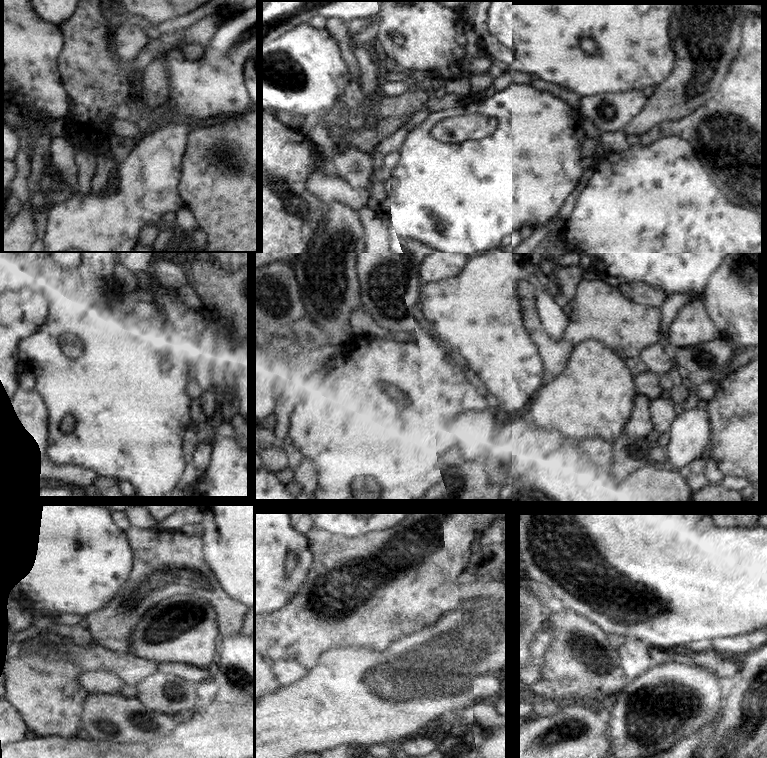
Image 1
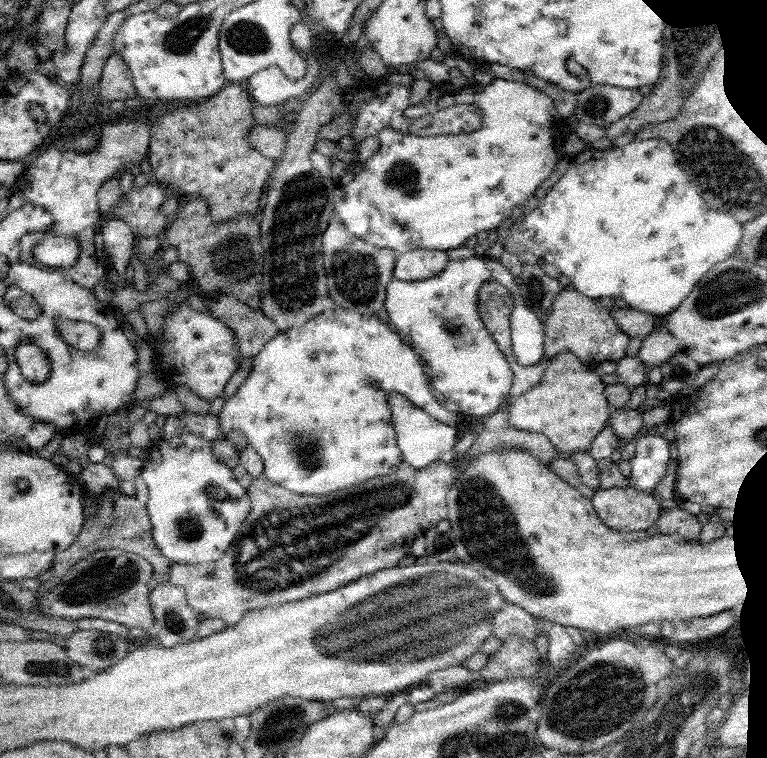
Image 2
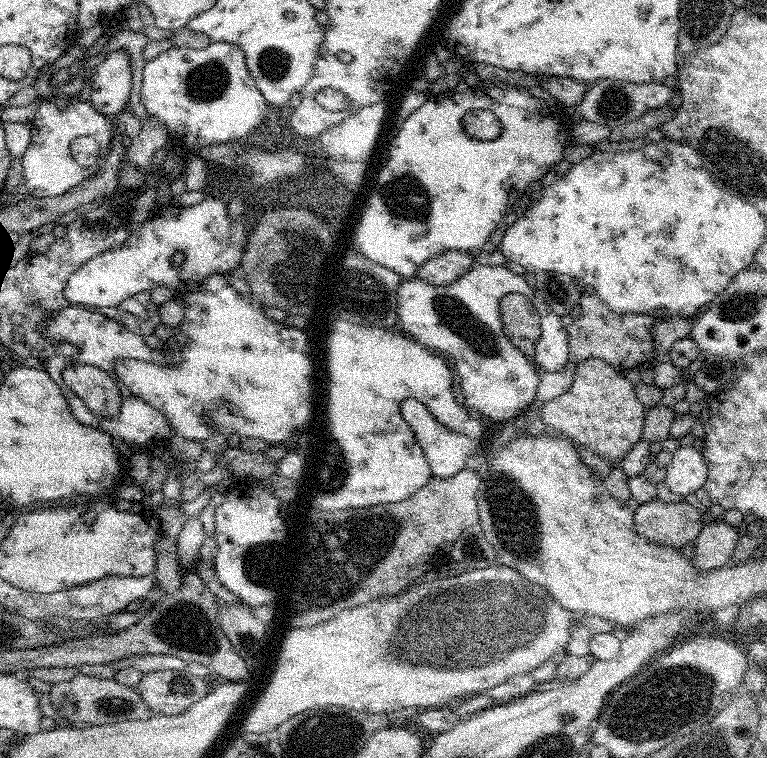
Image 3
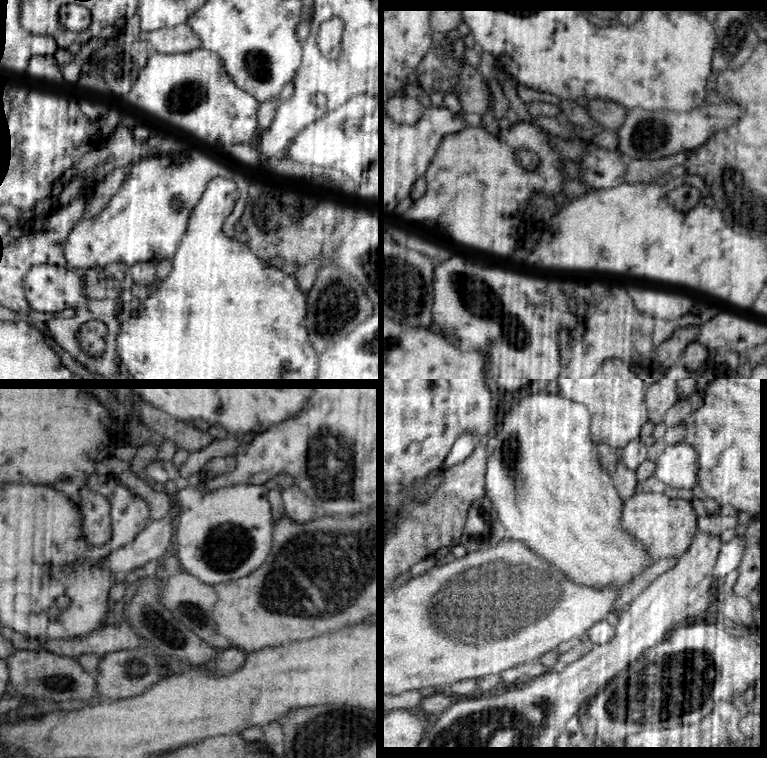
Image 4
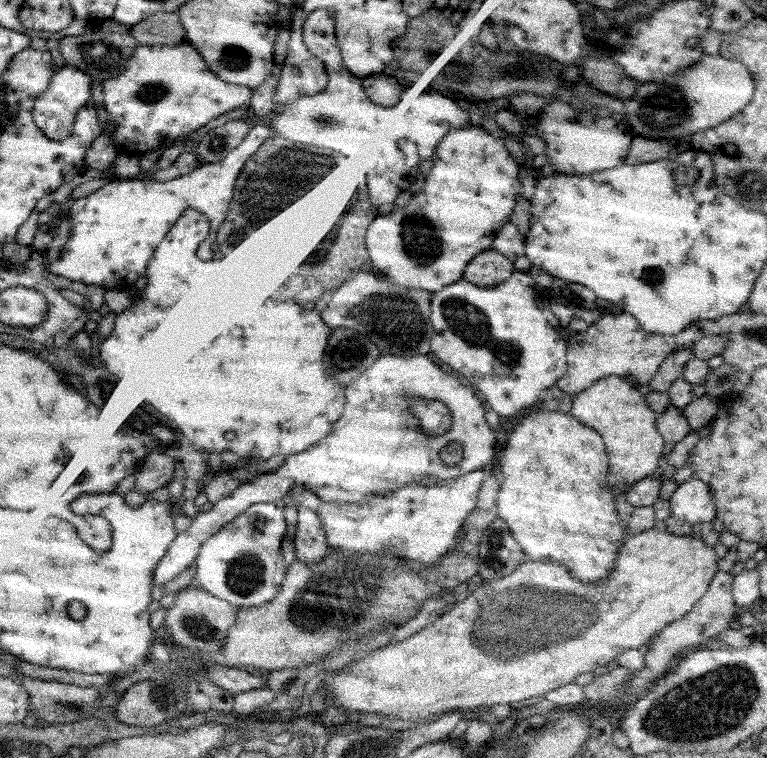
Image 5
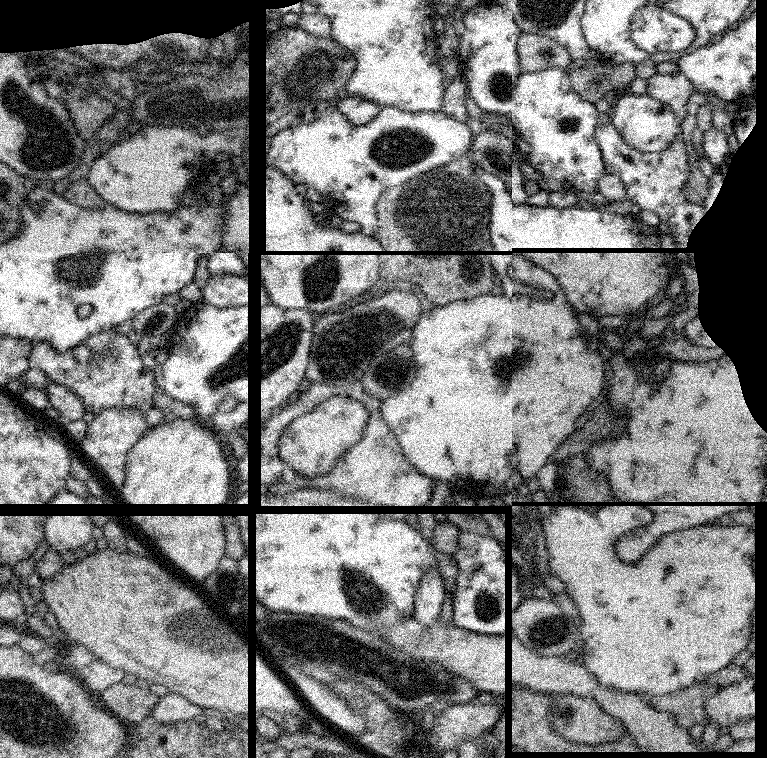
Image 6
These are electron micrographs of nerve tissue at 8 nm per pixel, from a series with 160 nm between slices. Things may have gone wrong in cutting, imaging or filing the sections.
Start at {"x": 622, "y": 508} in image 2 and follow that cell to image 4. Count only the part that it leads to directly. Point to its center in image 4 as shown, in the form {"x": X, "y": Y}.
{"x": 665, "y": 526}

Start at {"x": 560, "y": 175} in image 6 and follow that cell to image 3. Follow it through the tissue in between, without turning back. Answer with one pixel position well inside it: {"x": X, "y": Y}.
{"x": 206, "y": 97}

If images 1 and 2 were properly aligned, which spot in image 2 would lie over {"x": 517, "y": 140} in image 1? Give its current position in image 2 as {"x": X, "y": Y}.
{"x": 500, "y": 138}

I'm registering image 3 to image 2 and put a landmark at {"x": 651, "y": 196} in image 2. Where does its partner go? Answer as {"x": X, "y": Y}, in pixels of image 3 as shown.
{"x": 675, "y": 198}

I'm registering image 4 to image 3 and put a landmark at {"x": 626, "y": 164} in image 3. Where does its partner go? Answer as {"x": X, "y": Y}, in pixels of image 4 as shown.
{"x": 646, "y": 202}

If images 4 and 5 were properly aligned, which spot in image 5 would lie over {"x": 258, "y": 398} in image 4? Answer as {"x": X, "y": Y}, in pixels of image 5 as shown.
{"x": 273, "y": 420}

